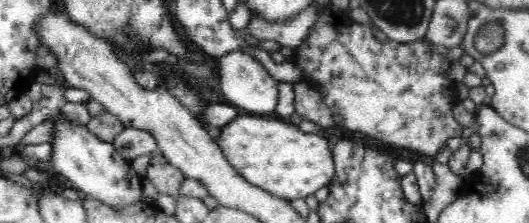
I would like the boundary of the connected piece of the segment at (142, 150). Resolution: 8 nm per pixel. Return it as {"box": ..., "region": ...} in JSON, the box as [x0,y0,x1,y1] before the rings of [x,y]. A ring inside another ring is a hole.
{"box":[111,127,158,161],"region":[[[134,127],[124,128],[111,142],[127,161],[140,155],[157,153],[158,148],[156,138],[150,132]]]}

